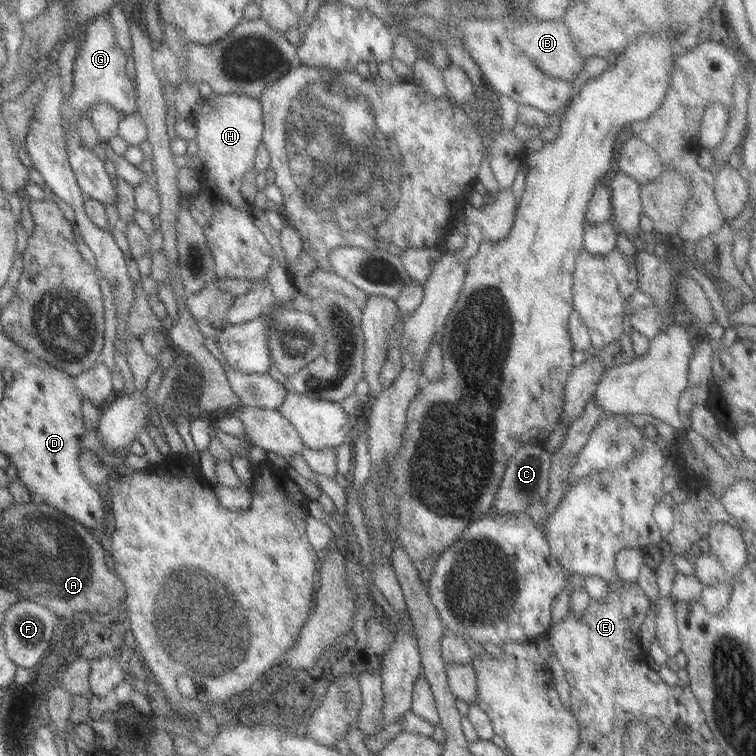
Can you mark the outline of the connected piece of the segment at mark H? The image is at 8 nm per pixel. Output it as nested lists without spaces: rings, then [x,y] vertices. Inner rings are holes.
[[[211,92],[202,99],[199,111],[191,122],[195,124],[194,141],[199,158],[199,189],[191,194],[188,211],[201,227],[209,247],[216,279],[262,278],[271,262],[271,247],[256,227],[251,204],[241,196],[243,175],[251,171],[256,148],[261,143],[262,110],[258,99],[247,95],[224,95]]]

